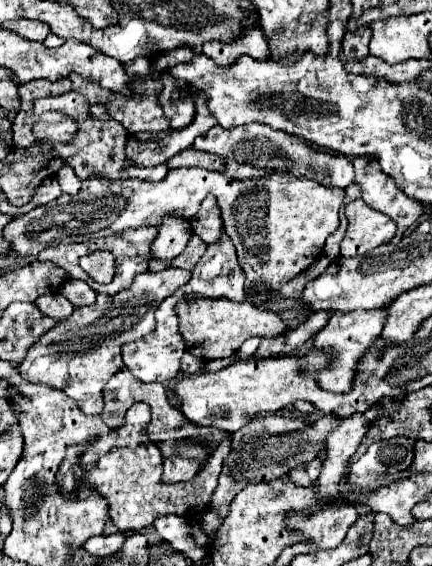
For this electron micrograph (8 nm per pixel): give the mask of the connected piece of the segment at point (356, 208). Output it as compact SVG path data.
M356 199L346 207L348 231L340 243L342 257L364 255L370 249L388 243L394 237L396 225L388 215L372 209L362 199Z

